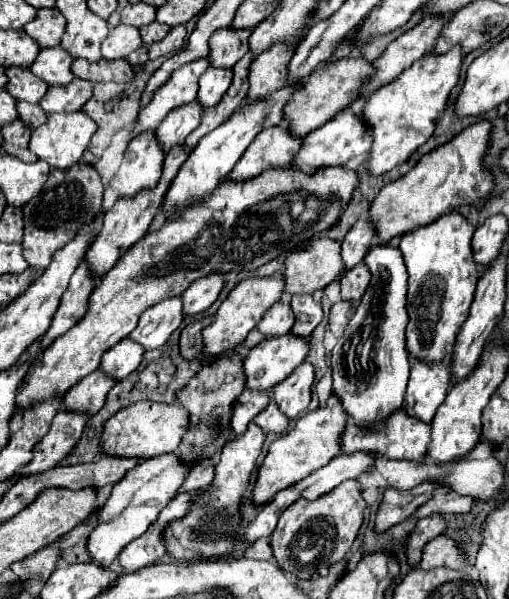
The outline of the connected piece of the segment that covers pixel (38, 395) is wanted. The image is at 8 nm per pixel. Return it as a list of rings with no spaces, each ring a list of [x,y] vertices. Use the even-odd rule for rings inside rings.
[[[272,126],[256,136],[236,170],[212,192],[212,198],[180,218],[168,220],[160,230],[150,232],[120,262],[100,278],[90,296],[86,316],[68,332],[40,350],[24,386],[20,386],[20,408],[62,398],[72,386],[100,366],[102,354],[126,338],[140,320],[140,314],[164,298],[182,294],[194,280],[214,272],[256,270],[262,264],[290,254],[300,242],[330,230],[346,210],[358,176],[344,168],[324,168],[314,176],[286,168],[302,140],[290,136],[282,126]],[[256,176],[256,178],[254,178]],[[252,178],[252,180],[248,180]],[[246,180],[246,182],[240,182]]]

